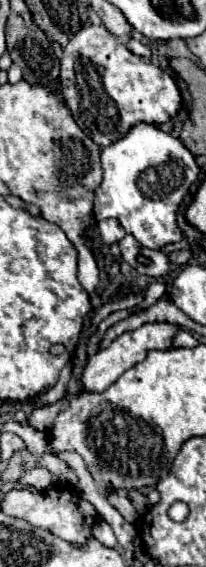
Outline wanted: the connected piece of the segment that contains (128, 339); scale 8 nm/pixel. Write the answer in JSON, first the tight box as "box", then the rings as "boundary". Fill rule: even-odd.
{"box":[82,323,178,391],"boundary":[[[146,323],[134,331],[126,331],[122,333],[118,339],[112,341],[112,345],[108,349],[102,349],[98,351],[96,355],[90,357],[86,369],[84,369],[84,375],[82,375],[82,383],[84,383],[84,389],[86,391],[104,391],[106,387],[110,387],[126,369],[130,369],[132,365],[144,361],[146,353],[152,351],[152,349],[170,349],[172,345],[172,337],[174,333],[178,331],[176,325],[170,325],[170,323]]]}

